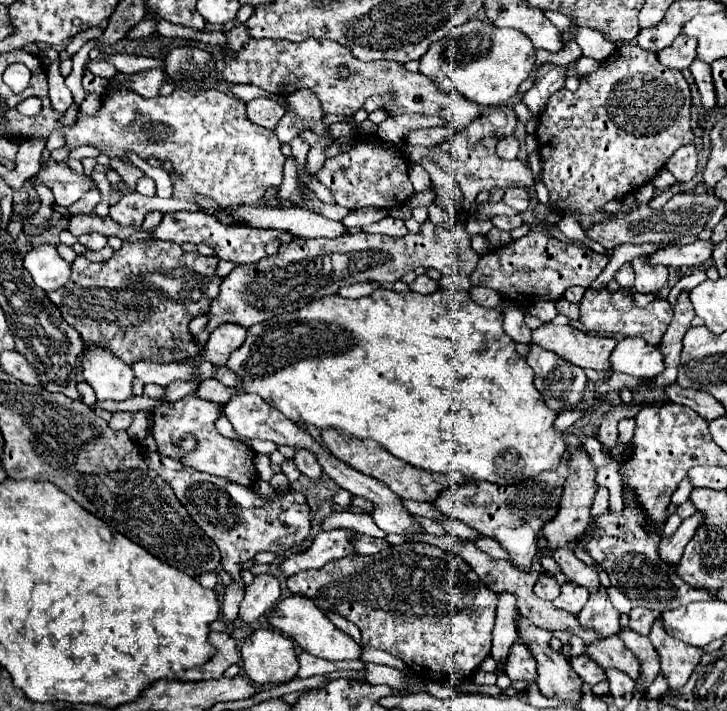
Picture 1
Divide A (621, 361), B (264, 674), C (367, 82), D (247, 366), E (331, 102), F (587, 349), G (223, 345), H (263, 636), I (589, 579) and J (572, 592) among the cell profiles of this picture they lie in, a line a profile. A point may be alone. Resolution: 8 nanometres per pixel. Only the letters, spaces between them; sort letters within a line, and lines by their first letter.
A
B H
C E
D
F
G
I
J

